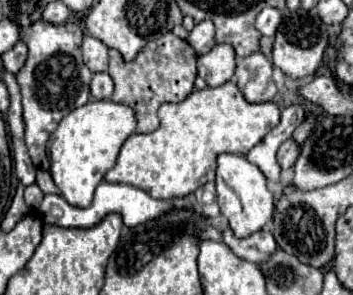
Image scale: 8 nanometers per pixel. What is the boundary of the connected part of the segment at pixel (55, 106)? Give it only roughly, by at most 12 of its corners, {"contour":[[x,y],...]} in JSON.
{"contour":[[36,21],[22,41],[24,143],[48,169],[46,143],[92,71],[74,23]]}

